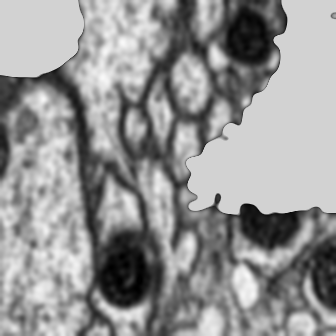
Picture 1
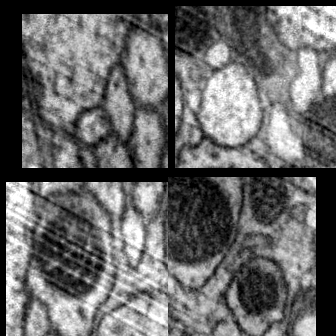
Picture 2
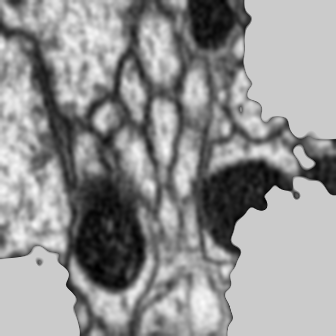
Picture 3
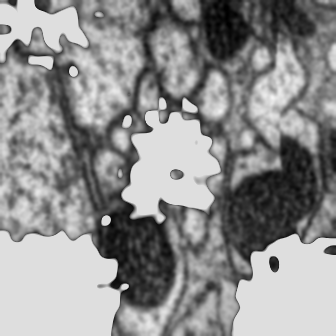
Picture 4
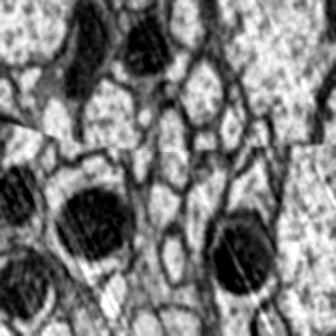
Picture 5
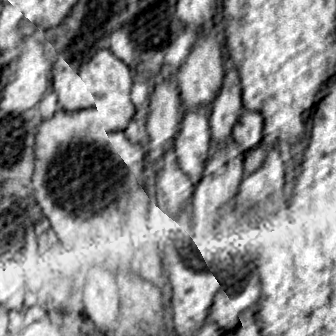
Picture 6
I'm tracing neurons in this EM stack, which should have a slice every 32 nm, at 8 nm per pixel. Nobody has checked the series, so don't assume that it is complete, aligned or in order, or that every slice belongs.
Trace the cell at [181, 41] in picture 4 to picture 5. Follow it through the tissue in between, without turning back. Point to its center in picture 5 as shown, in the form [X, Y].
[201, 95]

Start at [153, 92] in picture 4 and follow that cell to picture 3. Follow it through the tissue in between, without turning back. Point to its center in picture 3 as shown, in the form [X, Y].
[132, 91]

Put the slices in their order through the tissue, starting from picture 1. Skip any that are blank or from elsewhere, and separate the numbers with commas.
1, 5, 6, 2, 3, 4

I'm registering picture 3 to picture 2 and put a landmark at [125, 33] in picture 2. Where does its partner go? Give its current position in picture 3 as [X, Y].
[135, 25]

